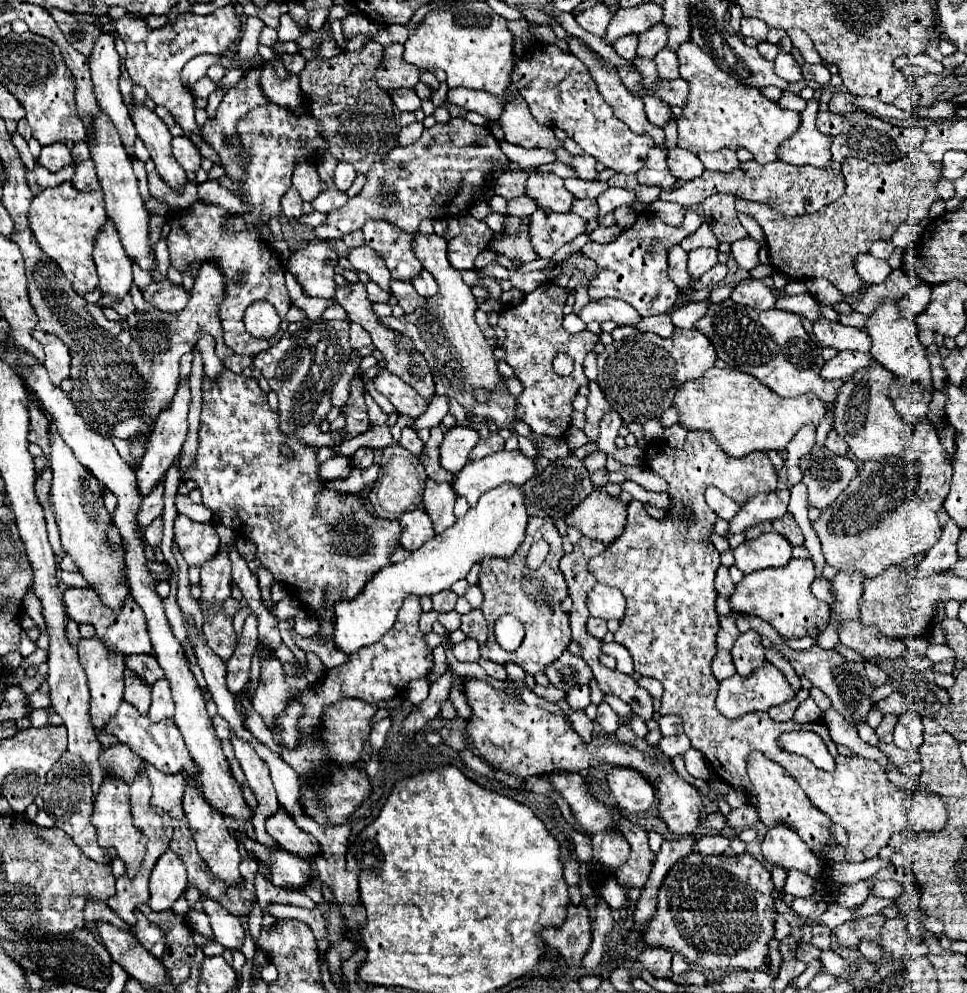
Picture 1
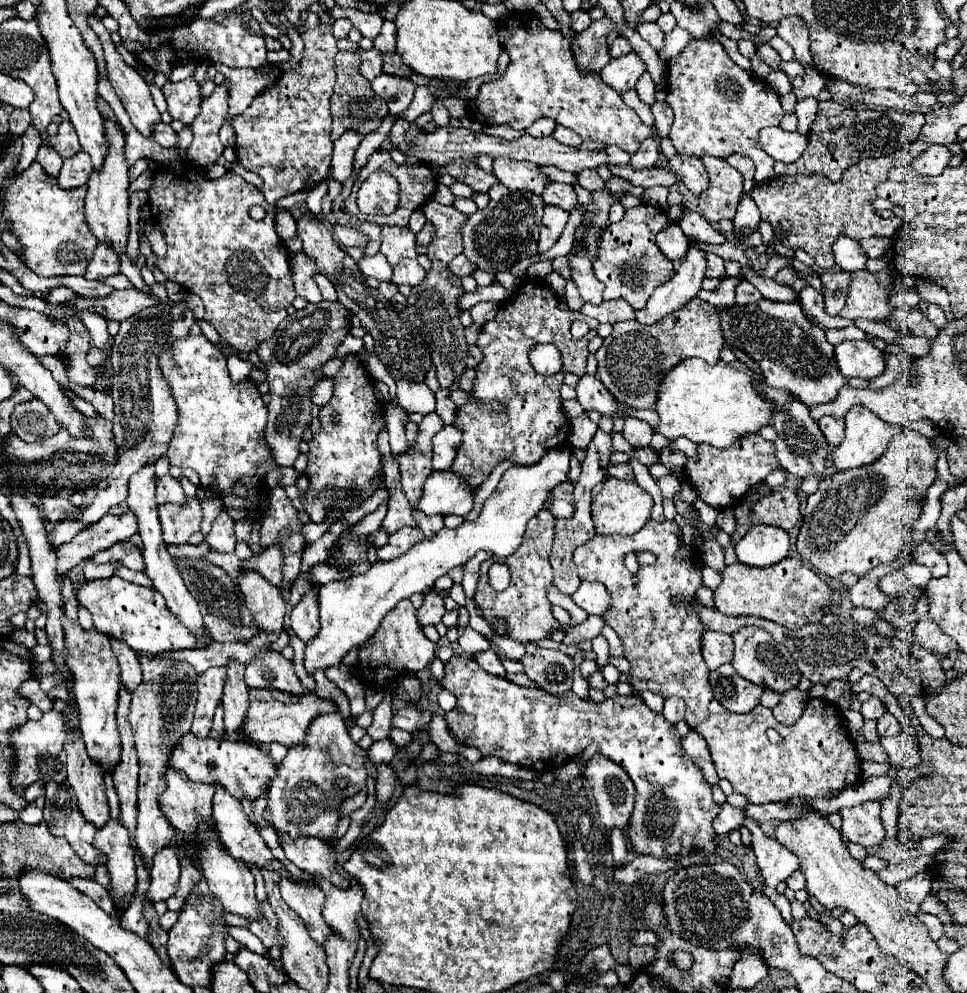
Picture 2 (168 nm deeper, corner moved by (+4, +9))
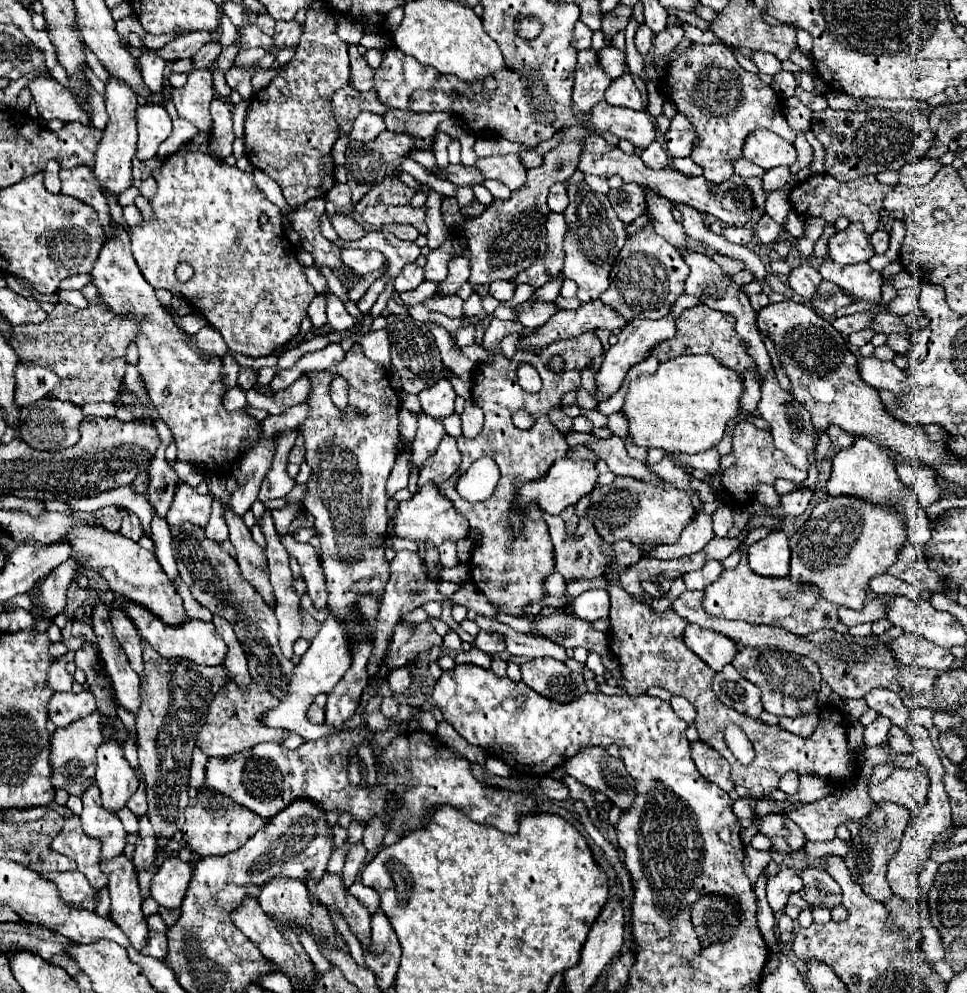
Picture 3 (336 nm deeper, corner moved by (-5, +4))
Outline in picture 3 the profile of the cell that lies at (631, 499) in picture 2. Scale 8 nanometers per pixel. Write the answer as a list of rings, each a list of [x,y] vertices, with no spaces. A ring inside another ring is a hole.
[[[616,476],[608,486],[596,486],[590,494],[588,518],[604,542],[614,544],[620,540],[634,542],[638,546],[662,546],[676,544],[682,530],[694,520],[696,510],[686,490],[662,480],[660,484],[642,482],[636,478]]]

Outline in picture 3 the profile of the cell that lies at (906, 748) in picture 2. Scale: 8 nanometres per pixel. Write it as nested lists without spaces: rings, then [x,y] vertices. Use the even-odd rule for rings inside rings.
[[[894,770],[892,776],[888,776],[884,782],[868,786],[868,794],[874,802],[900,802],[914,816],[926,804],[928,776],[916,770]]]

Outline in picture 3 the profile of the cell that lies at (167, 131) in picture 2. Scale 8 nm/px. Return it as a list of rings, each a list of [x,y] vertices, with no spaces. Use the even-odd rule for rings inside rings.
[[[146,102],[146,104],[140,104],[136,110],[136,124],[138,124],[136,158],[144,162],[154,158],[158,144],[170,136],[172,120],[162,106],[154,102]]]

